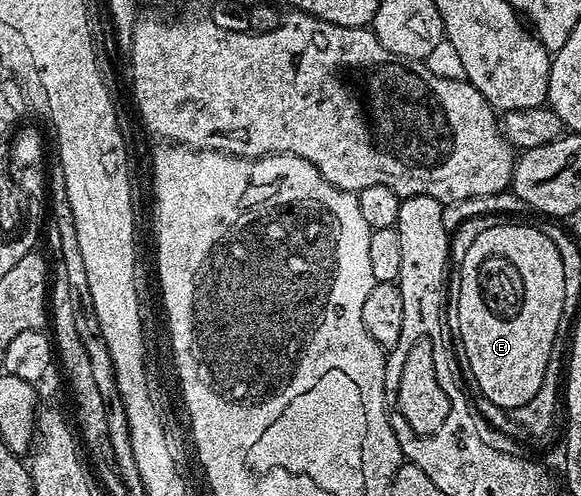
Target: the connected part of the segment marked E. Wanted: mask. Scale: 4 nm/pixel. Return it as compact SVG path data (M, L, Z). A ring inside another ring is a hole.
M494 224L487 228L479 236L475 236L475 244L467 248L467 256L463 256L463 268L461 269L461 283L459 284L459 324L456 333L461 336L461 346L465 349L465 358L469 361L469 370L473 373L473 378L477 381L477 386L481 389L481 394L493 406L502 406L506 412L512 412L517 407L531 401L543 384L549 357L555 352L553 346L557 342L557 333L563 329L561 317L563 316L563 296L565 295L565 281L563 280L563 260L559 260L559 251L555 249L555 244L543 236L543 232L536 225L534 226L501 226Z

